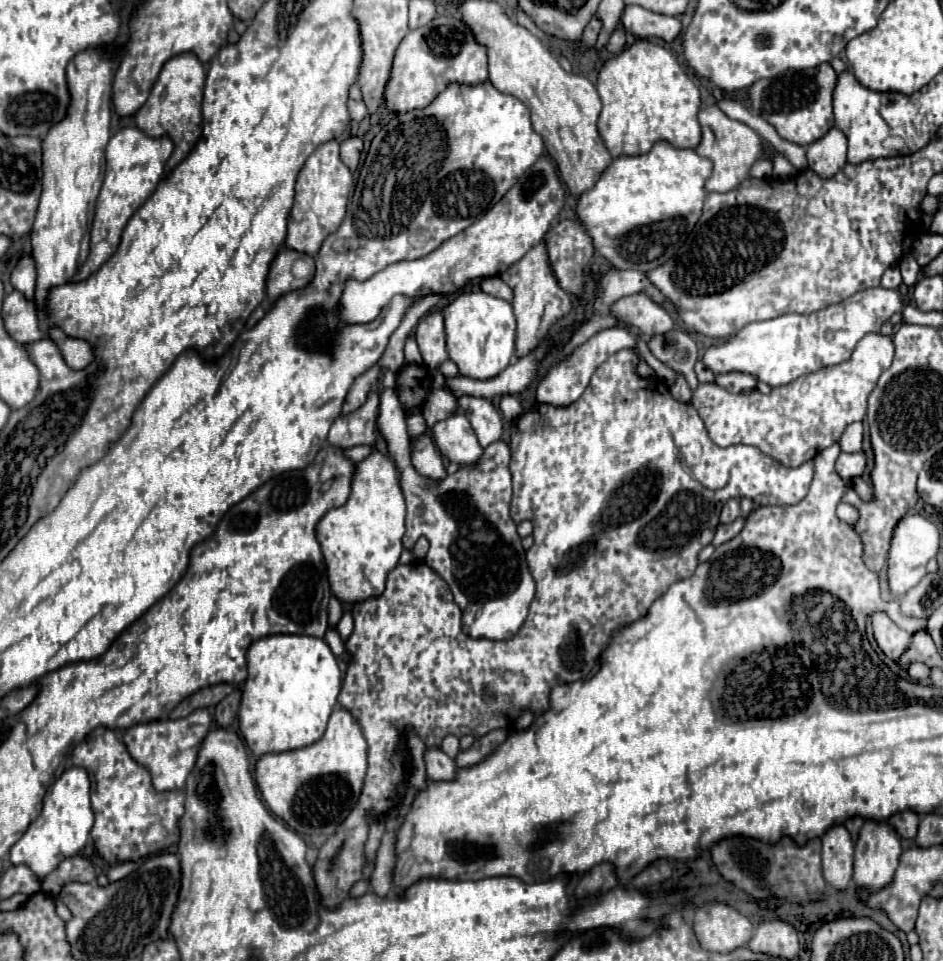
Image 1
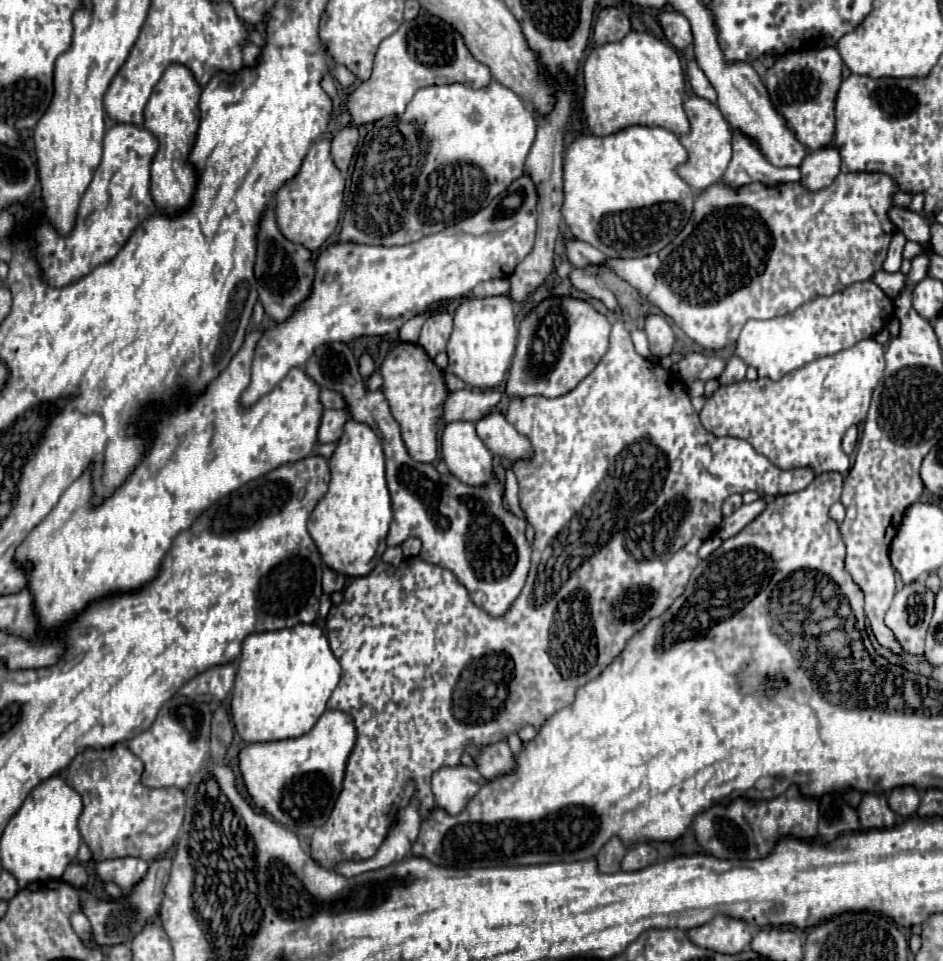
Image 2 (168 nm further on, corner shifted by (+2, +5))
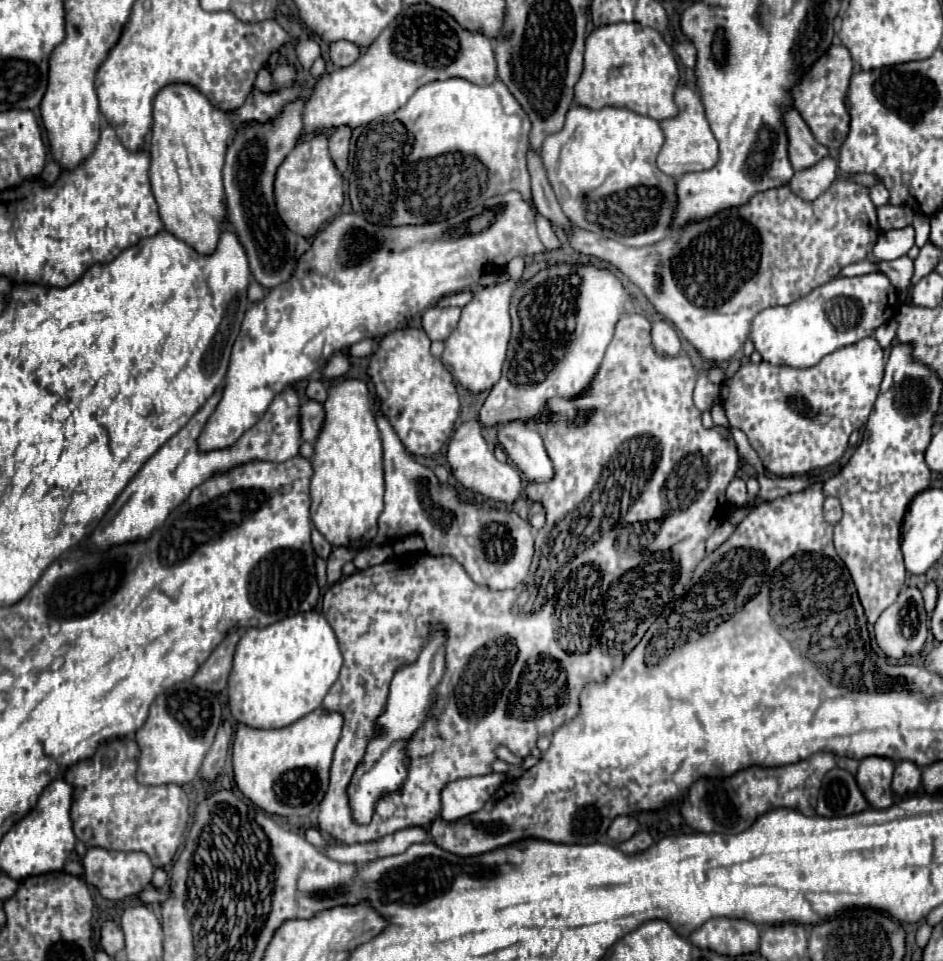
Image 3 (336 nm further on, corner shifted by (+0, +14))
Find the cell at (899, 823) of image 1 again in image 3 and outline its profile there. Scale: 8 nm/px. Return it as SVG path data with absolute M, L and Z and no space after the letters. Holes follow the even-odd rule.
M901 761L895 767L895 775L893 775L893 791L901 797L911 795L919 789L921 785L921 769L911 763L911 761Z

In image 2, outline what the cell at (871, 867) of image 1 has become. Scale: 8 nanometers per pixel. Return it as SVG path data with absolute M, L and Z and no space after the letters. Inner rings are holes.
M863 792L857 812L859 812L859 820L861 820L861 830L891 828L895 824L895 814L893 814L893 810L889 810L885 794Z

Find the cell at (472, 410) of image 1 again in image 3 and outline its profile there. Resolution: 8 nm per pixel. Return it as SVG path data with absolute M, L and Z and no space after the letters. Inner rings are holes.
M509 421L501 425L497 441L527 481L549 481L553 477L553 465L547 457L541 435L531 423Z

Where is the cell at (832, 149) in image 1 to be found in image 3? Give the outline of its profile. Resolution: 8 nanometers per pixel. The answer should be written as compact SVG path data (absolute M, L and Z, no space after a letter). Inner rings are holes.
M827 155L815 165L797 171L789 181L789 187L805 201L813 201L815 197L827 191L827 187L833 183L835 177L837 177L837 161L831 155Z

